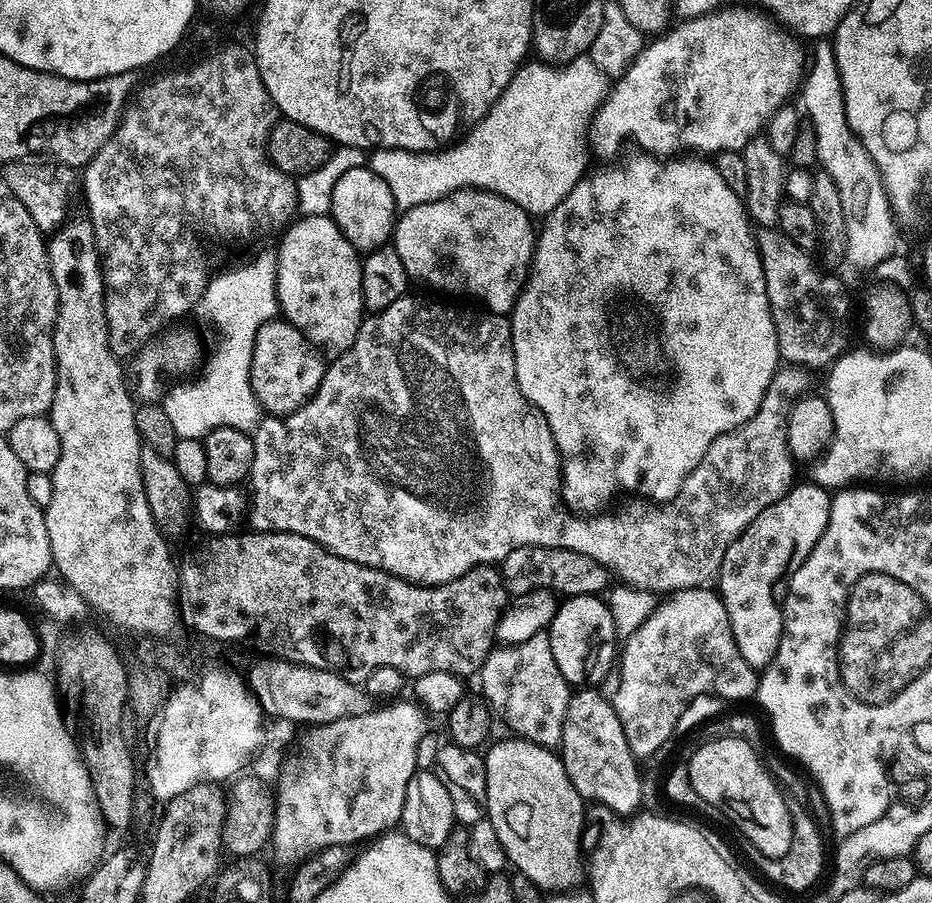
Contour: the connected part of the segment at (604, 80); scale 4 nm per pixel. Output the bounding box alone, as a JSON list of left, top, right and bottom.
[370,55,610,218]

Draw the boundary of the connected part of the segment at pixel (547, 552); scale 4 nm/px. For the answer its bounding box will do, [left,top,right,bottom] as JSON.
[498,546,609,597]

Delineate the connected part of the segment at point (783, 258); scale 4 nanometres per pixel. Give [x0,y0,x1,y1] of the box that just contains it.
[754,227,850,369]

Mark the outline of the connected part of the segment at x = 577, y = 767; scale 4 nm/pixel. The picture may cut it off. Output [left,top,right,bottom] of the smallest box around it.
[558,686,640,813]

